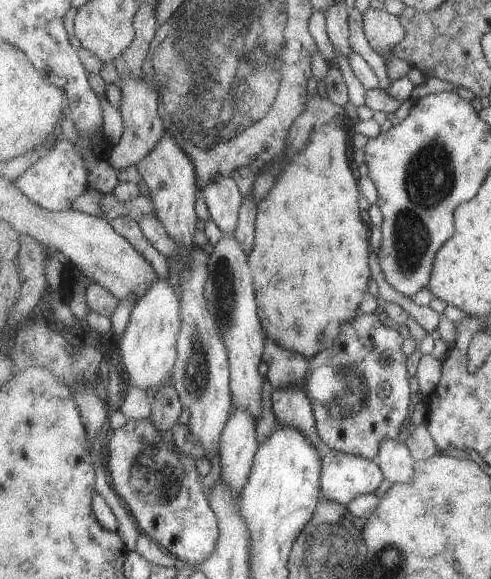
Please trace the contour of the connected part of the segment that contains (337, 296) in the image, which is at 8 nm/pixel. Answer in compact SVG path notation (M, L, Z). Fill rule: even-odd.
M335 117L322 129L319 126L313 130L309 145L297 152L296 150L285 149L281 153L282 164L287 163L283 169L281 177L277 179L277 185L265 196L265 201L258 205L259 215L256 217L256 244L249 255L250 266L254 275L254 284L256 289L256 300L259 304L258 314L267 339L276 341L285 349L300 353L307 359L313 359L322 351L328 350L334 346L336 339L343 333L343 326L353 321L360 314L360 305L365 301L365 294L369 289L369 279L372 279L372 267L370 258L372 255L371 243L369 242L370 224L365 225L361 219L361 207L359 207L359 197L361 197L361 188L357 172L351 167L349 159L349 135L345 131L343 124L347 126L348 120L343 117Z

